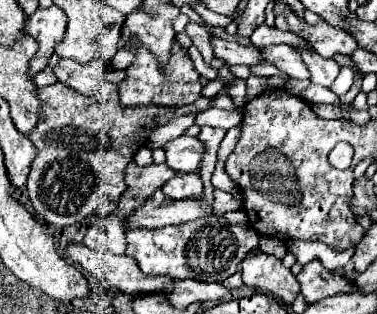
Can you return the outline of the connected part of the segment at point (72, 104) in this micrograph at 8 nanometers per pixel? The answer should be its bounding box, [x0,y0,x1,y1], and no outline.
[26,82,212,226]

